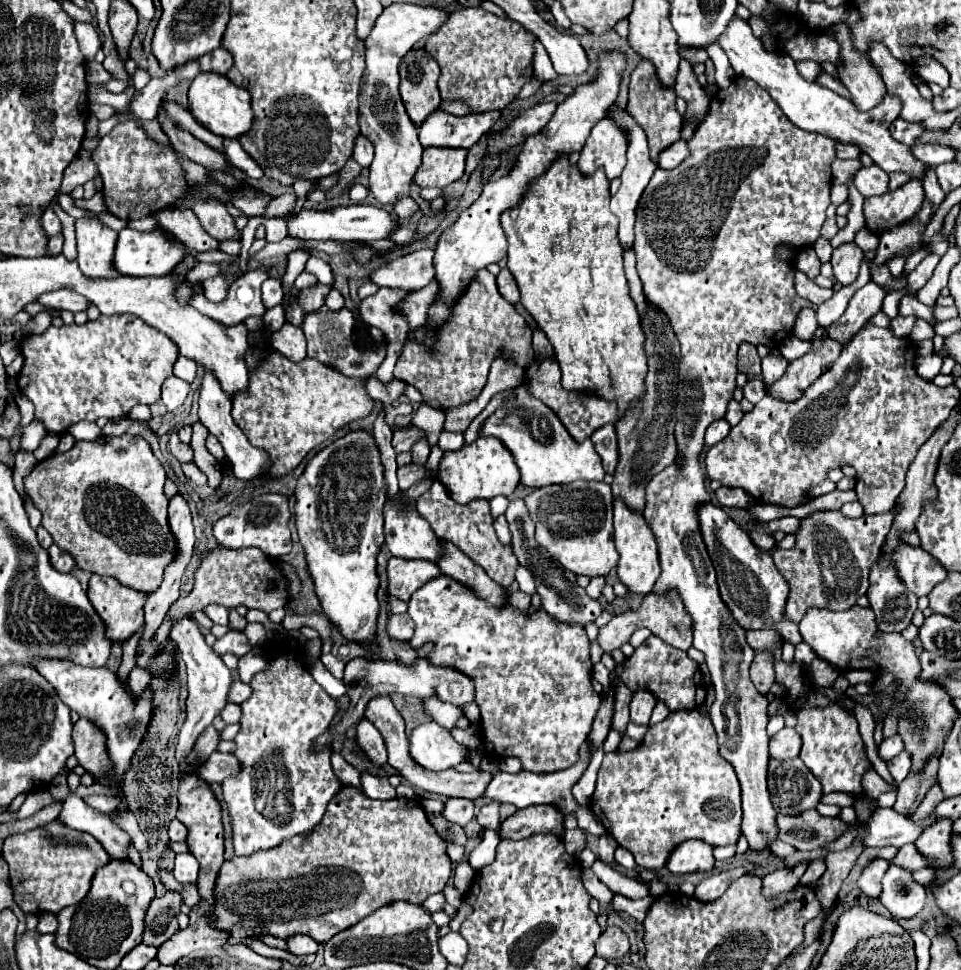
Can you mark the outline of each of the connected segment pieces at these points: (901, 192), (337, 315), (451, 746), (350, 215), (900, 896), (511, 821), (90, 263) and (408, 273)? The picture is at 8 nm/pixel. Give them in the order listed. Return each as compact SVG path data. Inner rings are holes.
M910 180L904 186L888 192L884 196L874 196L864 202L866 228L874 234L882 234L882 230L908 222L918 214L924 200L924 188L920 180Z
M320 306L314 312L308 312L302 322L302 332L308 340L308 358L316 358L324 364L334 366L338 372L346 376L356 376L356 378L368 378L374 376L380 362L383 362L386 356L386 344L383 341L383 333L376 327L372 327L371 335L376 342L381 342L380 348L373 350L358 350L354 340L352 340L352 328L354 328L354 314L348 308L342 310L330 310L328 306Z
M426 722L412 730L410 756L426 770L448 770L460 762L466 762L468 748L458 744L448 730L442 730L436 722Z
M354 204L346 208L334 208L334 210L308 210L302 208L300 212L292 214L286 212L282 218L288 224L288 236L298 240L338 240L338 242L366 242L366 240L382 240L388 238L394 228L398 228L398 222L390 218L390 214L384 208L376 208L370 204Z
M890 864L882 878L880 902L890 910L894 918L912 918L924 908L926 888L912 882L908 870Z
M528 806L526 810L518 810L514 816L506 818L500 824L500 838L528 838L532 834L548 834L552 832L554 836L564 836L564 826L562 826L564 816L554 810L554 806Z
M98 218L76 220L78 242L78 266L90 278L116 278L110 270L110 258L114 258L116 232L102 224Z
M416 250L412 254L390 260L386 266L376 268L370 280L380 288L400 288L400 290L420 290L434 278L434 250Z

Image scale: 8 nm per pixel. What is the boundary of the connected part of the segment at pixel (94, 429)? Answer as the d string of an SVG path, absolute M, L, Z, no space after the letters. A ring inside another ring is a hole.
M78 422L70 426L68 434L72 434L76 440L96 440L102 434L102 430L92 422Z

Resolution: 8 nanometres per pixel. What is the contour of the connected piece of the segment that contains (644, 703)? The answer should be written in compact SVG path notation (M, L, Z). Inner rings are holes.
M638 690L630 702L630 718L636 722L636 724L642 724L642 726L648 726L648 720L650 720L650 714L656 706L656 698L650 690Z

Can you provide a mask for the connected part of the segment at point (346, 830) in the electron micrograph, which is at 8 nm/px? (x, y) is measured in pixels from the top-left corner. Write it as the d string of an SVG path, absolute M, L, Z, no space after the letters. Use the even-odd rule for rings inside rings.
M342 786L310 838L290 838L290 842L282 842L274 850L260 850L246 858L226 860L218 872L214 902L208 914L216 930L228 932L230 940L226 940L226 946L246 944L246 938L274 936L286 940L296 934L306 934L322 944L380 906L398 900L410 904L424 902L430 894L442 892L450 874L452 862L446 854L446 842L436 834L418 800L370 800L358 788Z

